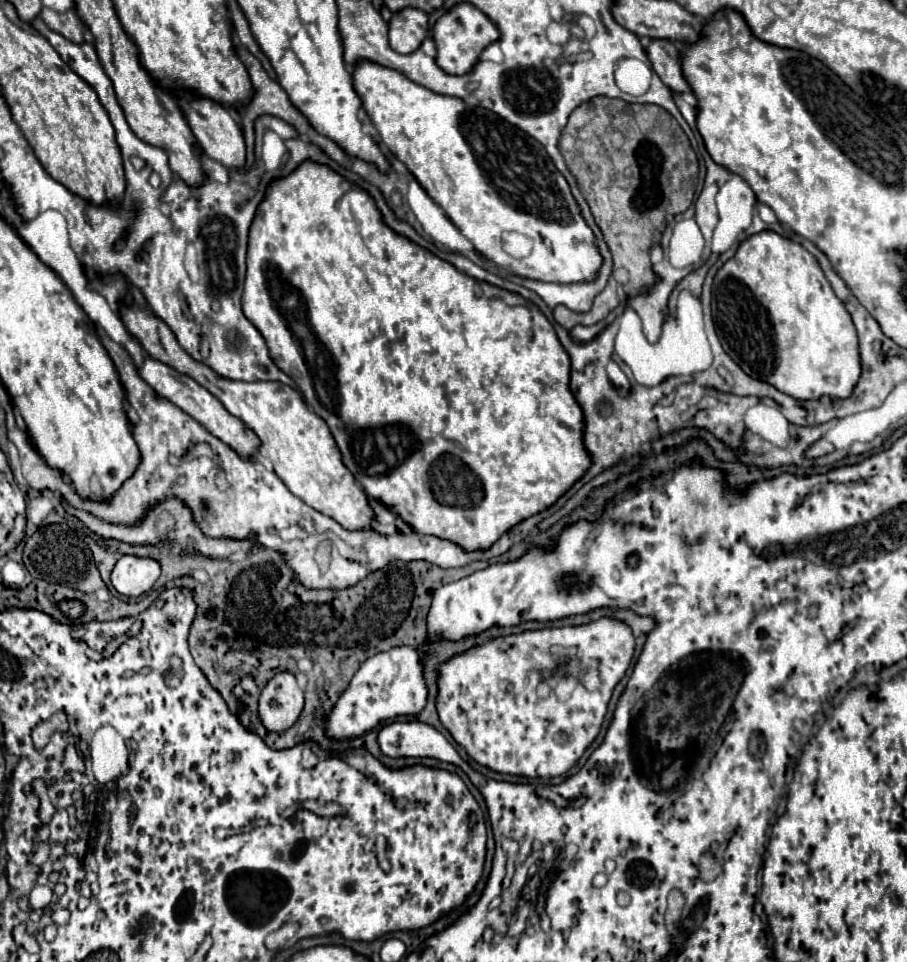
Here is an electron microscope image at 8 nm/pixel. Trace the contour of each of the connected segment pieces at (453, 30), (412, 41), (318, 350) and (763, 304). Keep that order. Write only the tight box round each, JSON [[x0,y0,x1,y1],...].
[[433,3,499,75],[389,9,429,53],[243,161,593,553],[711,231,861,401]]

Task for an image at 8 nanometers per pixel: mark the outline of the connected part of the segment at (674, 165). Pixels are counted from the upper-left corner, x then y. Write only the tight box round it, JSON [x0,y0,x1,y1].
[553,97,699,329]

